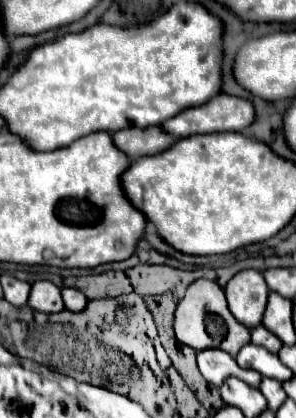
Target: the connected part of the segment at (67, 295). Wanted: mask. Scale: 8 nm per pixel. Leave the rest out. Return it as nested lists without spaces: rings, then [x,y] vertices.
[[[63,288],[61,296],[63,296],[63,302],[65,302],[65,308],[71,310],[71,312],[81,312],[87,304],[87,298],[77,288]]]

